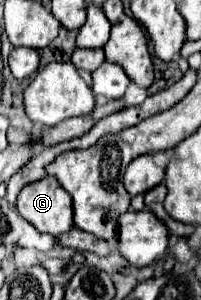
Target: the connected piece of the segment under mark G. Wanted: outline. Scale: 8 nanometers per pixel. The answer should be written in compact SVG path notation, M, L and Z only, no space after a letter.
M45 176L27 184L17 196L17 212L35 224L39 232L51 236L73 228L71 196L59 186L55 176Z

